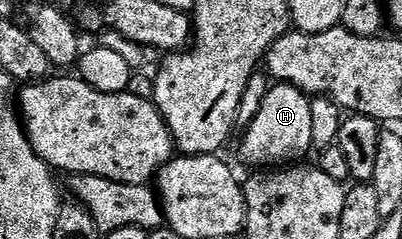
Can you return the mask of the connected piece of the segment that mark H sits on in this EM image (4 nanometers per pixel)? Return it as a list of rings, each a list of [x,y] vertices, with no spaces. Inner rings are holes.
[[[276,83],[264,99],[260,113],[247,126],[242,141],[242,157],[250,165],[260,169],[280,167],[297,162],[313,148],[311,98],[289,83]]]

